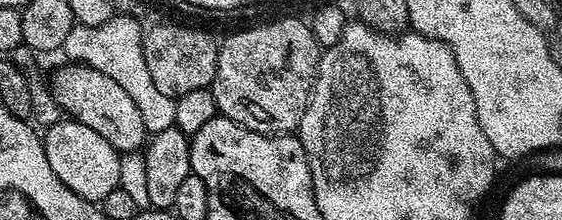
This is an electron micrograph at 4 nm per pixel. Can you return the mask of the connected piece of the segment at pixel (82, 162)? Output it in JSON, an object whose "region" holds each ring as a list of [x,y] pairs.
{"region":[[[62,118],[48,132],[42,133],[45,146],[45,158],[49,158],[49,166],[53,166],[53,174],[73,190],[81,198],[92,202],[102,201],[107,194],[120,187],[123,176],[121,154],[97,130],[89,130],[79,120]]]}

